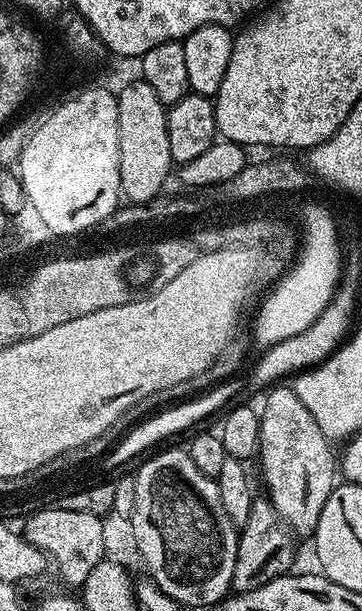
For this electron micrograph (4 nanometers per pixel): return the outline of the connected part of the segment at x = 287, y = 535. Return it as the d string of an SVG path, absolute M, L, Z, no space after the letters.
M267 498L253 499L250 506L250 518L239 529L236 541L236 561L232 575L233 593L249 592L274 578L285 575L295 558L296 552L292 549L293 533L287 524L280 519L274 506Z

